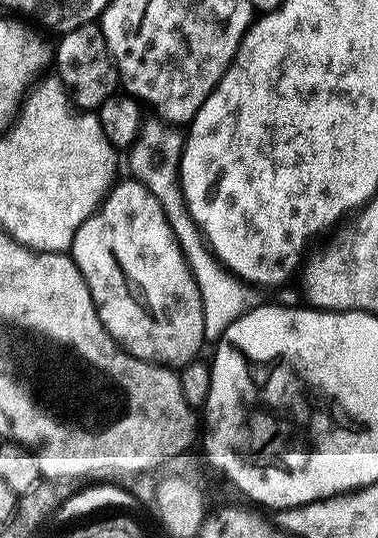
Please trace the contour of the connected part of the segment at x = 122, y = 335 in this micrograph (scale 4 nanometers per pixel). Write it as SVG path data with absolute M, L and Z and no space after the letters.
M119 181L106 195L101 207L76 232L72 257L88 284L102 327L114 337L114 341L132 356L146 362L181 368L195 361L199 357L198 349L204 346L200 292L160 204L141 182L129 181Z

